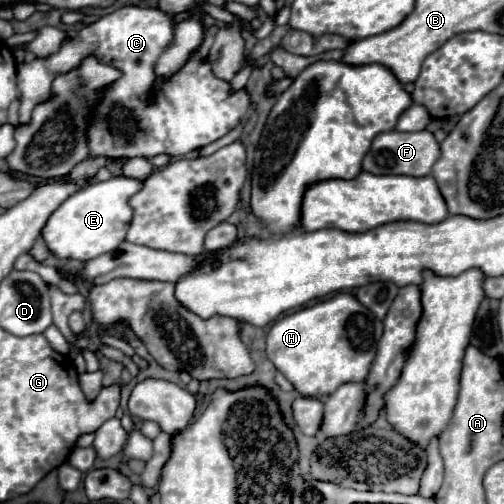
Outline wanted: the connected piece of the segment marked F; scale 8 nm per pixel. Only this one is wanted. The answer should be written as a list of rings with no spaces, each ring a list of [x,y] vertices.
[[[428,130],[422,132],[382,132],[374,138],[362,168],[370,174],[406,174],[406,176],[426,176],[430,174],[434,162],[440,156],[440,146],[434,140],[434,134]]]

